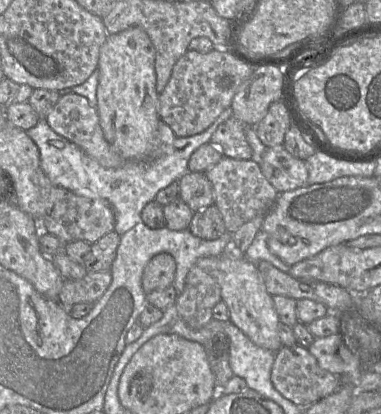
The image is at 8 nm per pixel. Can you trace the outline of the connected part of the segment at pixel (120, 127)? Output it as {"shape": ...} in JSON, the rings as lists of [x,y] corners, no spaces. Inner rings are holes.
{"shape":[[[139,27],[109,35],[99,53],[97,112],[107,142],[127,161],[146,160],[157,147],[159,94],[156,89],[155,47]]]}

